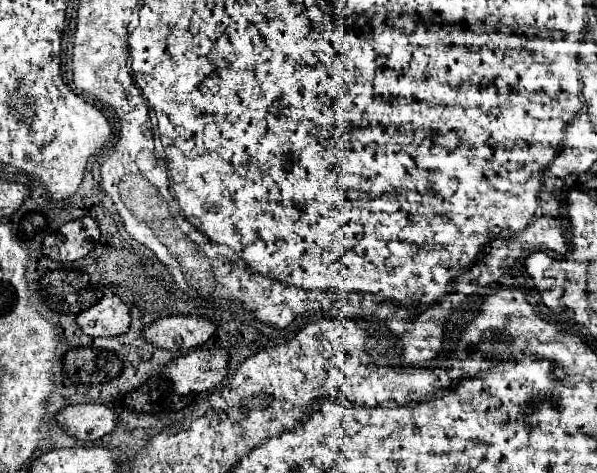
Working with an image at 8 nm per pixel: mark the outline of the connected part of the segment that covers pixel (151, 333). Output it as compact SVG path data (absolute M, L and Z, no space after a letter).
M178 315L178 317L162 317L148 325L142 331L142 337L158 347L168 351L194 349L204 345L216 331L216 325L202 317Z

